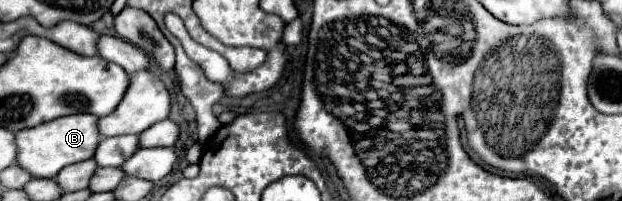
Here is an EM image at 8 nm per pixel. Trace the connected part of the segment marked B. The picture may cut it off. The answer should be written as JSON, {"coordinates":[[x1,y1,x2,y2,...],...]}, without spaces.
{"coordinates":[[74,114,74,116,56,118,52,122,16,132,16,144,18,144,16,162,24,170,28,170,34,178,54,178,64,166,92,158,100,138,102,136,98,132,98,118,94,114]]}

